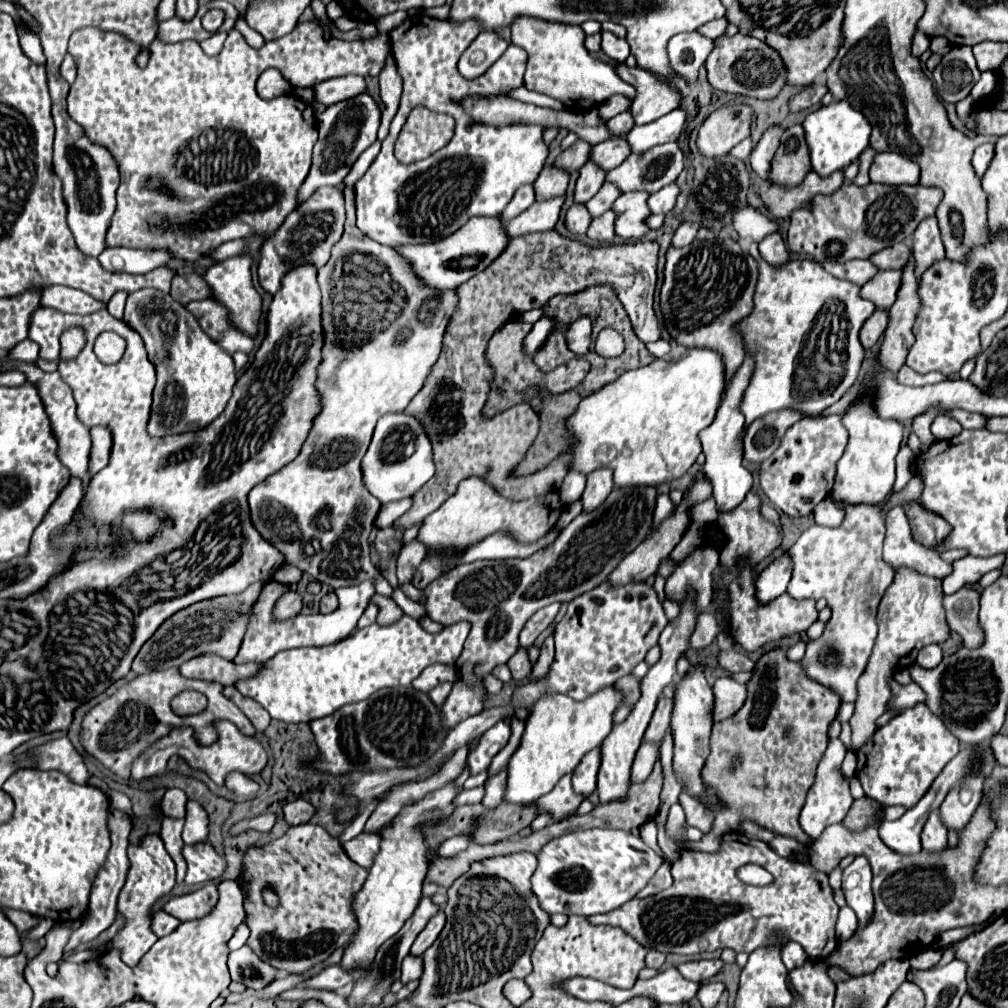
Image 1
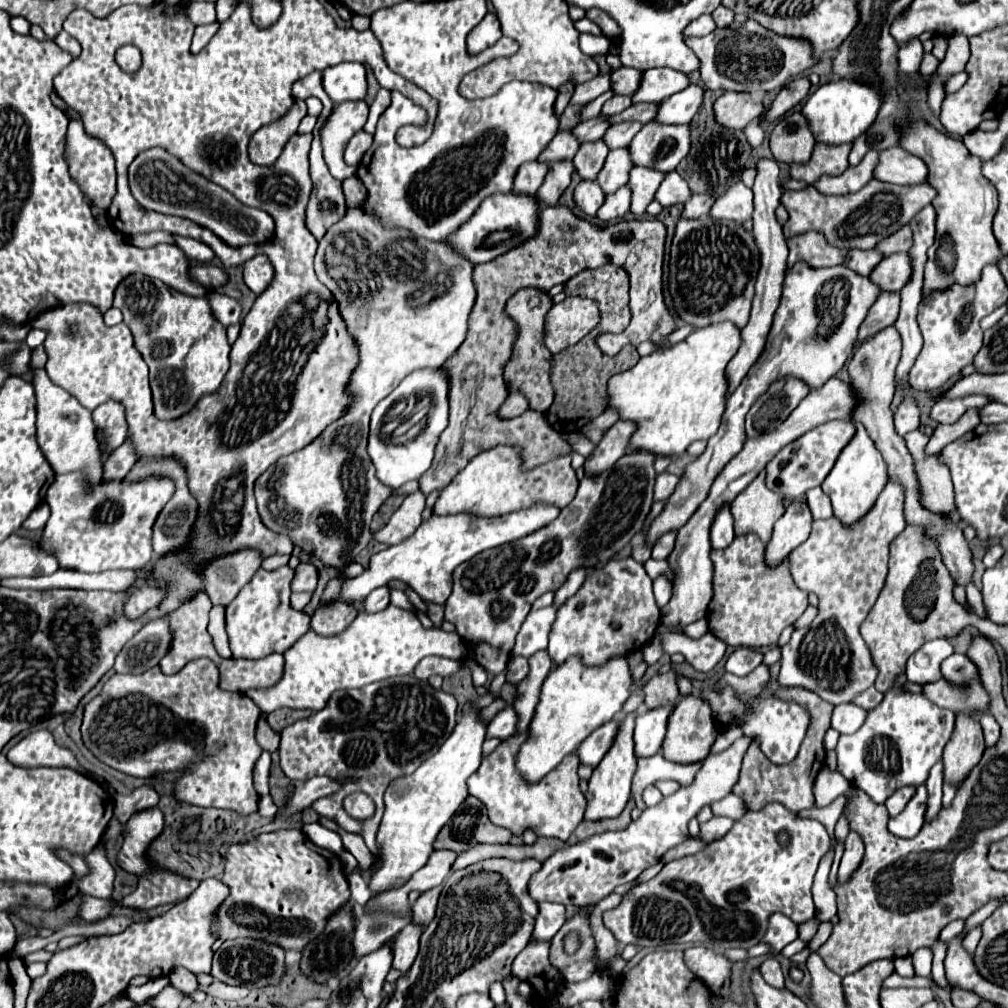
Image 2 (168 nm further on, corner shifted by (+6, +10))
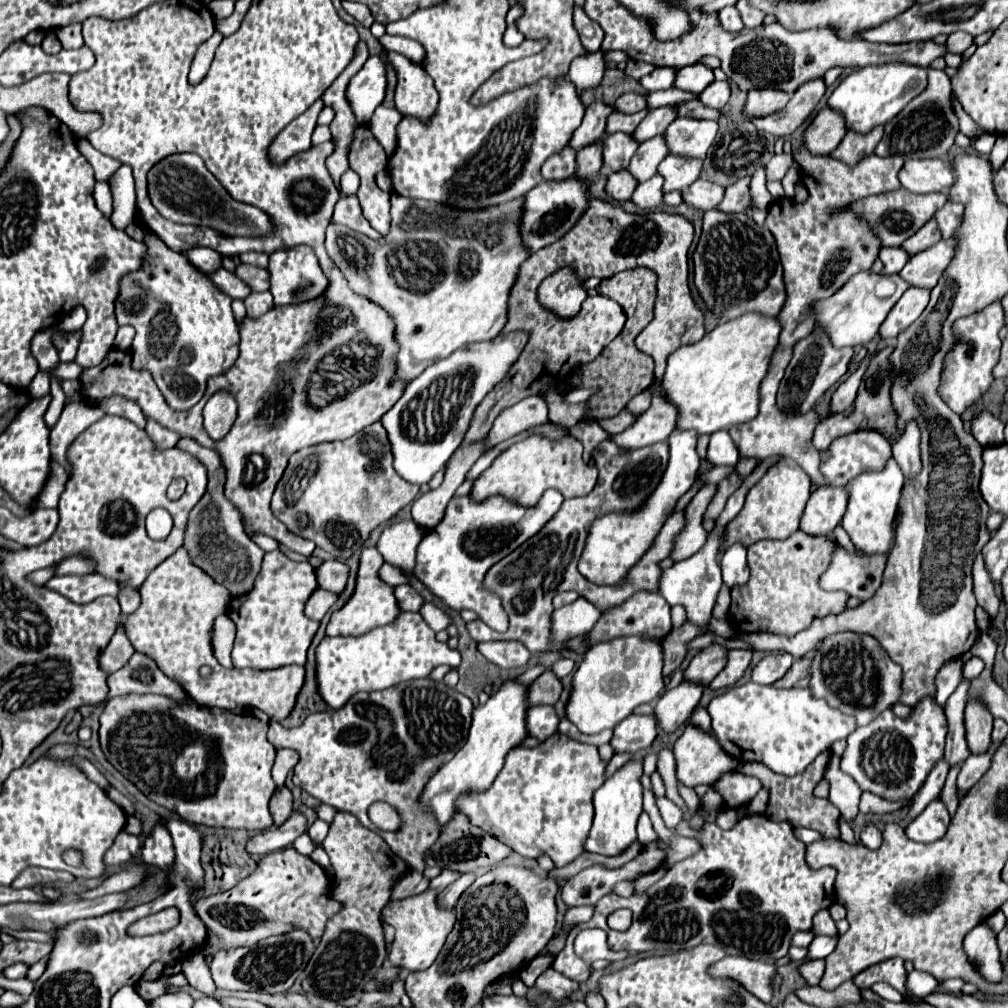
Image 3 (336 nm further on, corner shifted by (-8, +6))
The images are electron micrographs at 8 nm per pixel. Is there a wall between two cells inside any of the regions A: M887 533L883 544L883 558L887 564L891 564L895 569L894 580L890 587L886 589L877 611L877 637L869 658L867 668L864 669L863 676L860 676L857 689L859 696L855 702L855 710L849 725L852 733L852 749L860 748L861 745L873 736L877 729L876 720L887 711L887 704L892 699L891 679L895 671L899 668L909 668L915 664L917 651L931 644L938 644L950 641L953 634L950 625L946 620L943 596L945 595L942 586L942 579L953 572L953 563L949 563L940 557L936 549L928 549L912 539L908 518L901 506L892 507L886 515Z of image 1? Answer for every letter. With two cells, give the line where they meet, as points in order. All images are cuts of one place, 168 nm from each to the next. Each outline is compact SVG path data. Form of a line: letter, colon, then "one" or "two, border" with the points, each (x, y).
A: two, border (895, 569), (900, 566), (906, 566), (920, 573), (941, 579)

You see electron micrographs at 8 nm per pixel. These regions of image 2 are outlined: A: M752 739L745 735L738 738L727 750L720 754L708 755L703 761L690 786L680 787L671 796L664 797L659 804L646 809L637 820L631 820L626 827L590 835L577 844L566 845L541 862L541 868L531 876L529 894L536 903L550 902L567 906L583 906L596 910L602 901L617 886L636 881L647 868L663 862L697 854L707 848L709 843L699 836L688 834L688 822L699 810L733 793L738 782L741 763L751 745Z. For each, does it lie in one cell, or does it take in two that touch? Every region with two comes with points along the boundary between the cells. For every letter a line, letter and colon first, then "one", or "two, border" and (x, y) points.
A: two, border (690, 836), (670, 847), (661, 856), (661, 860)

